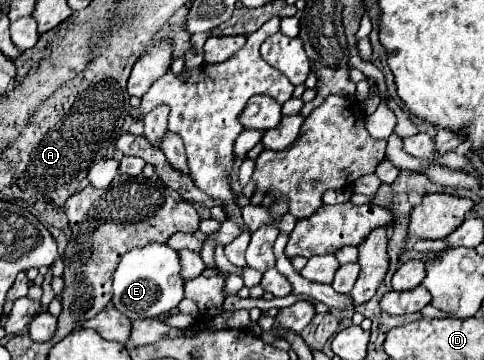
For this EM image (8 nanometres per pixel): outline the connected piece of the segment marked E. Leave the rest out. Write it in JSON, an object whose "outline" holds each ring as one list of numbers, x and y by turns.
{"outline":[[153,243,131,249,115,269,113,305,131,321,167,313,175,309,181,299,183,299,183,291,181,291,181,275,179,275,179,257,177,251,167,245]]}

